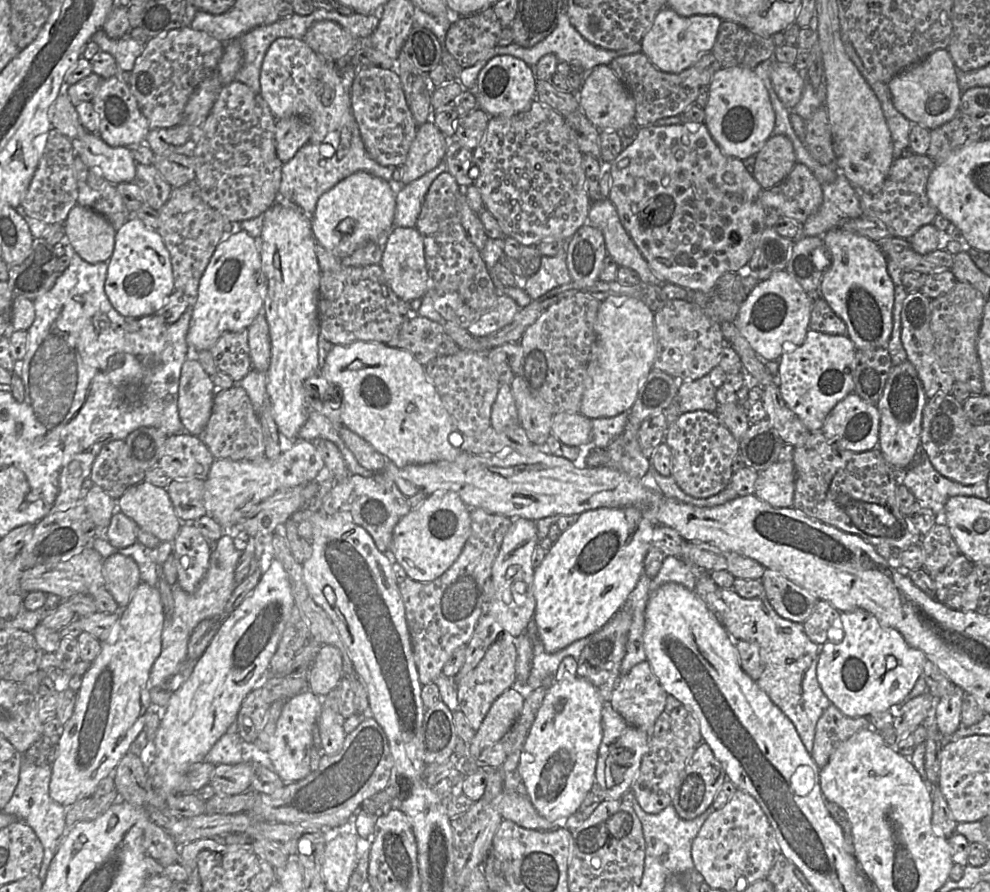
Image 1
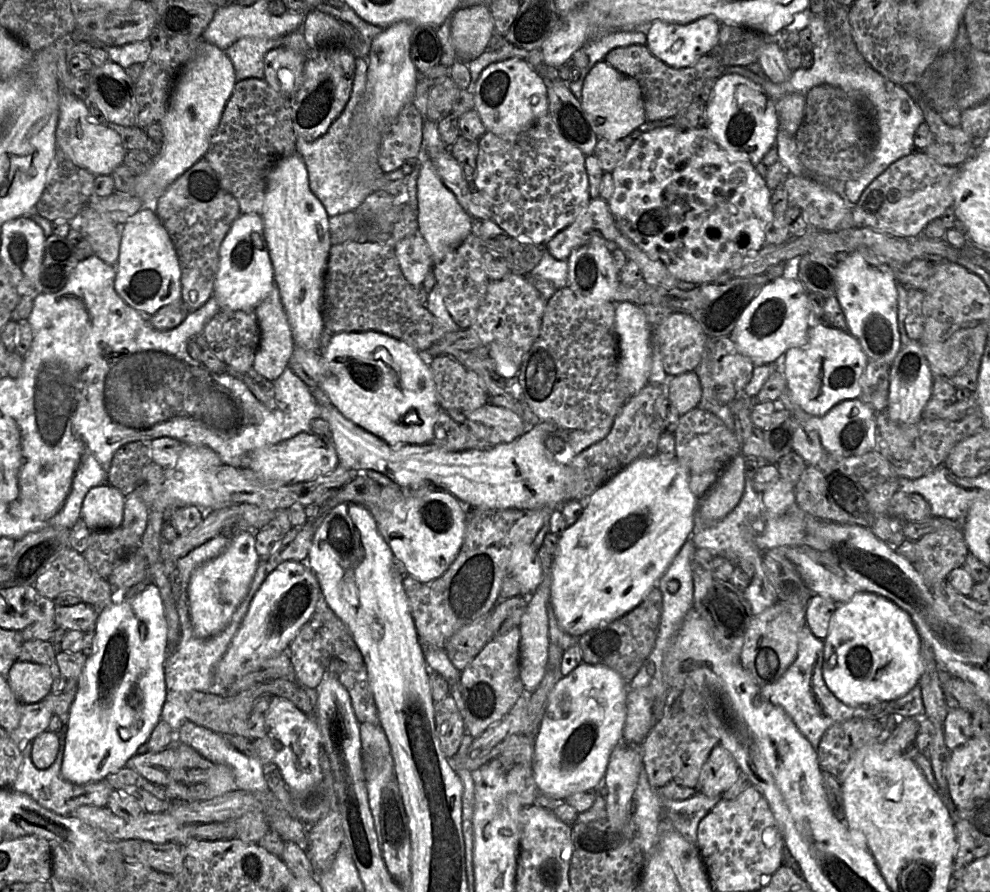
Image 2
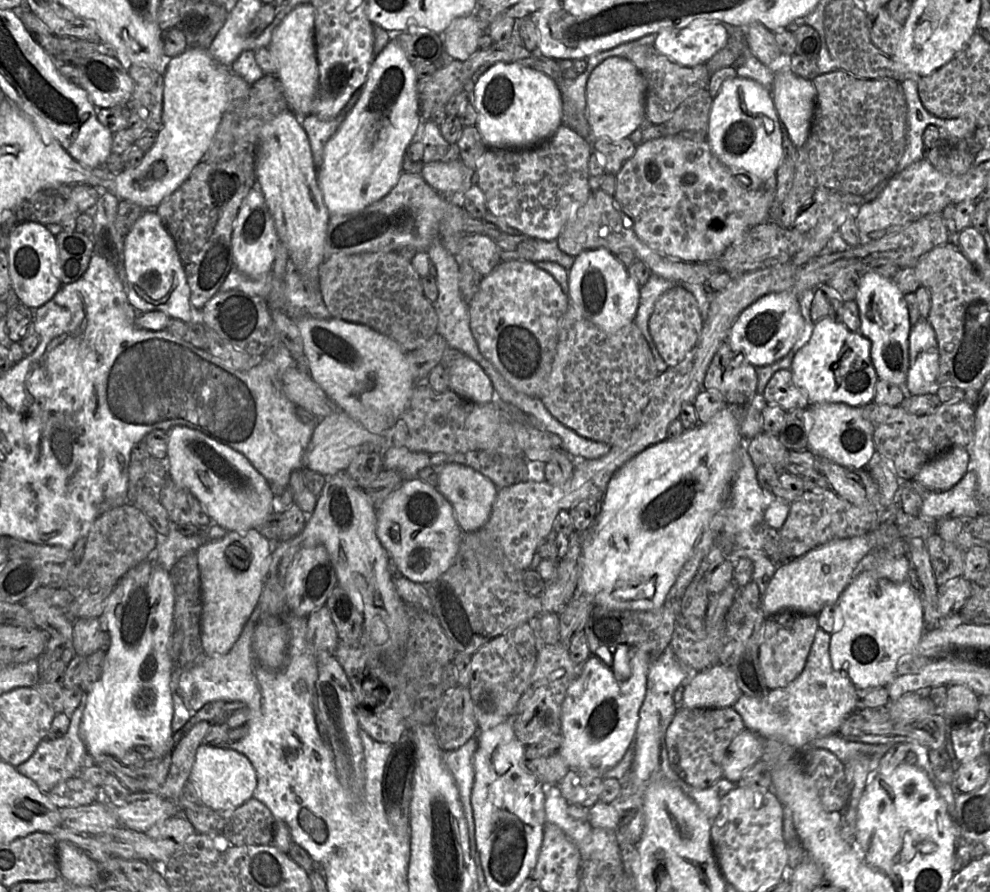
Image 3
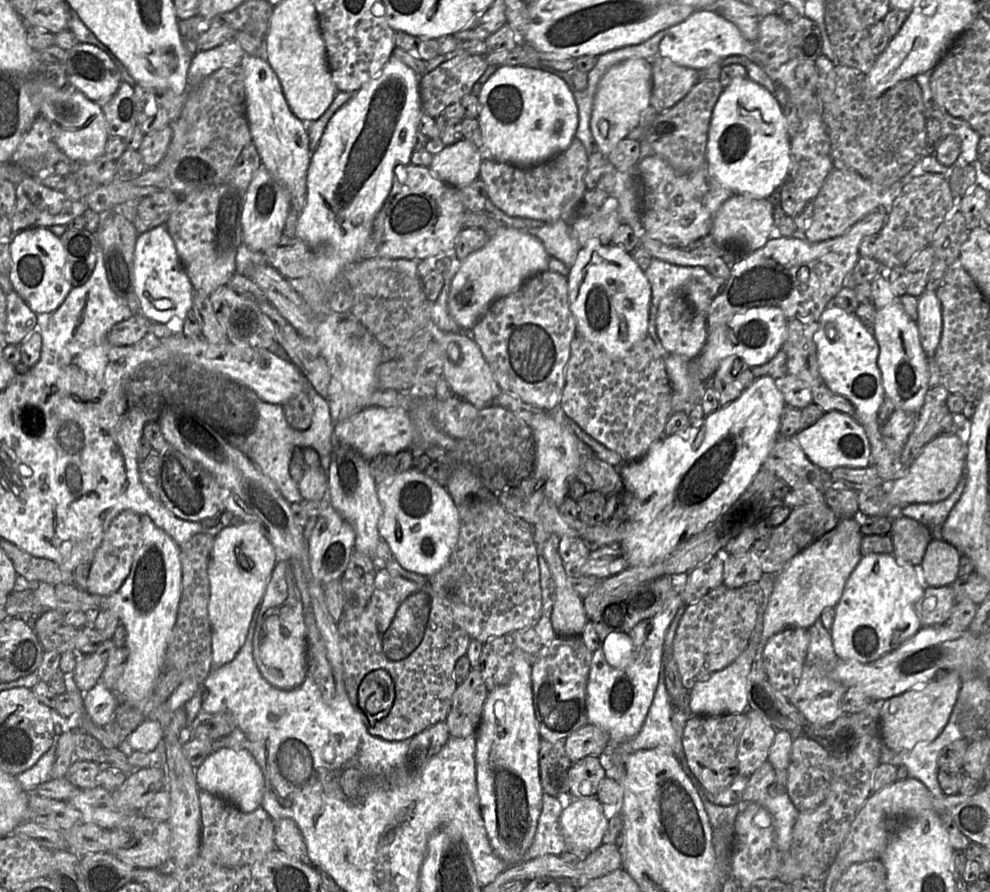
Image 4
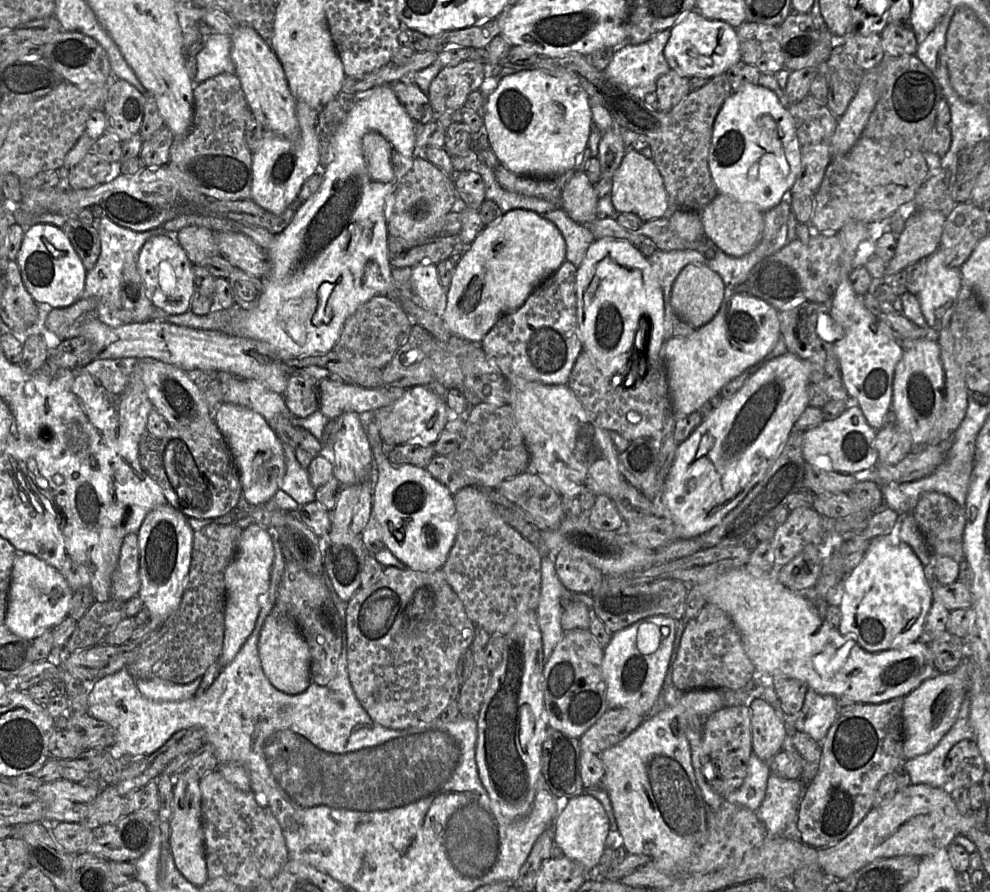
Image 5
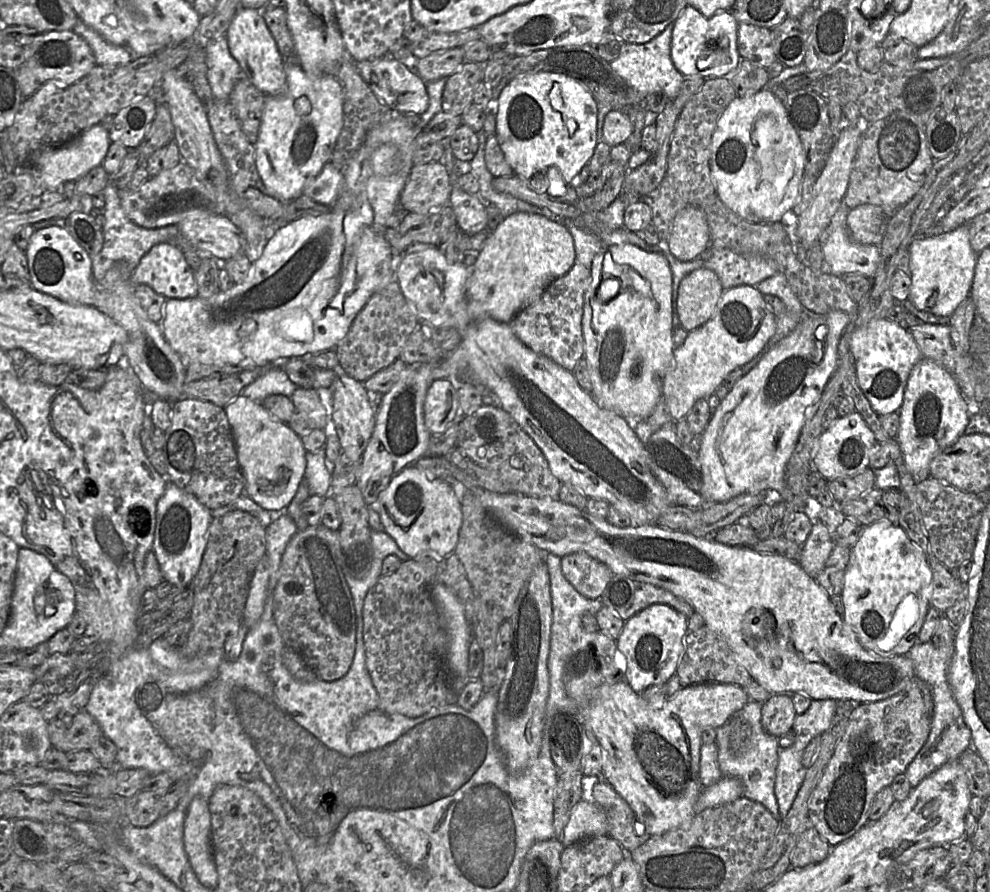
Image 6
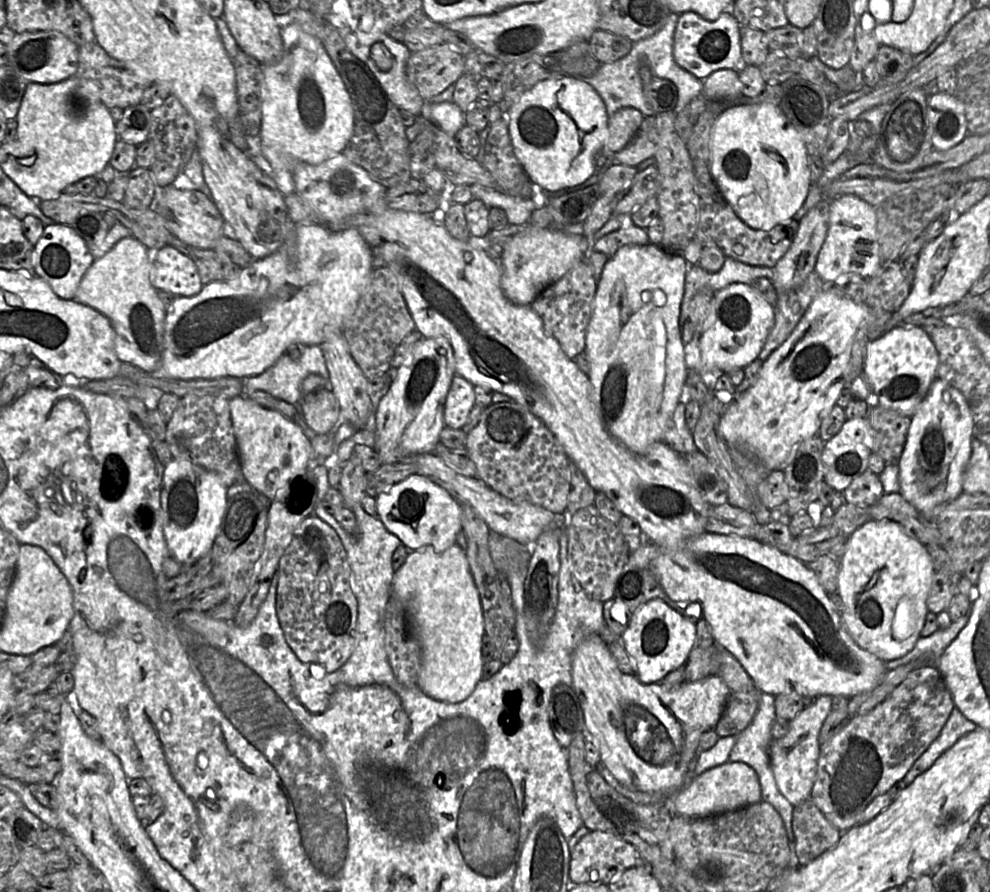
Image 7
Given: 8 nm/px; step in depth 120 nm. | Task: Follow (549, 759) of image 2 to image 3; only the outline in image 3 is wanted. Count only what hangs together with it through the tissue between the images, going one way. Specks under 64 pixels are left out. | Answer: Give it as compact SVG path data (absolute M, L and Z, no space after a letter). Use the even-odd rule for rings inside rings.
M625 644L608 646L610 657L600 658L592 654L581 666L578 676L567 689L561 711L562 743L560 755L570 769L585 770L592 775L603 775L626 754L637 730L639 712L647 690L650 668L648 655L637 647Z

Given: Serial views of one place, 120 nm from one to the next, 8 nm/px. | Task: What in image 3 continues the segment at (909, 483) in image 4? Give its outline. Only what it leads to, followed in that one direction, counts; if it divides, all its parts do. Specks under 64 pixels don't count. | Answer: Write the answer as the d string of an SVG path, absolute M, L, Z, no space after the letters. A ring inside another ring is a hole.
M953 447L928 461L914 480L935 491L946 491L957 484L969 469L970 456L965 447Z

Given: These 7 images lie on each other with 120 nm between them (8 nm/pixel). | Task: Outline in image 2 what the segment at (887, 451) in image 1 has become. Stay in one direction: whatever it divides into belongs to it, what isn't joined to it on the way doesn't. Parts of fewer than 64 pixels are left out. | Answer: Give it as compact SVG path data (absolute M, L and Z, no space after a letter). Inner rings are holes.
M911 340L901 349L890 366L888 417L900 424L915 424L922 419L922 411L932 397L933 375L919 341Z

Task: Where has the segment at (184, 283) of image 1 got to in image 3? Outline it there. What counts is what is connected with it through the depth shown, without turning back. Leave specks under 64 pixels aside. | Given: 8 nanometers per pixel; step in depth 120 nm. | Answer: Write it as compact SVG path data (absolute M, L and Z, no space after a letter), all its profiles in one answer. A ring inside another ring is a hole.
M234 154L222 162L201 161L184 183L156 208L174 239L190 287L190 303L202 310L220 290L234 266L232 232L244 198L257 185L255 156Z

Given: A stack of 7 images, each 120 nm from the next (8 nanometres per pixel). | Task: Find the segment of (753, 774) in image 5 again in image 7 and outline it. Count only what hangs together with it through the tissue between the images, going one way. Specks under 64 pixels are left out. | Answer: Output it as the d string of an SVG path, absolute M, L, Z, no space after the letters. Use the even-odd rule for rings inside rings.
M761 693L756 714L750 724L736 735L735 744L729 754L728 760L731 762L743 762L752 767L759 779L761 787L761 801L774 807L782 818L788 840L794 841L792 829L792 812L794 806L780 793L771 769L769 748L772 741L772 726L776 719L775 715L775 695Z

